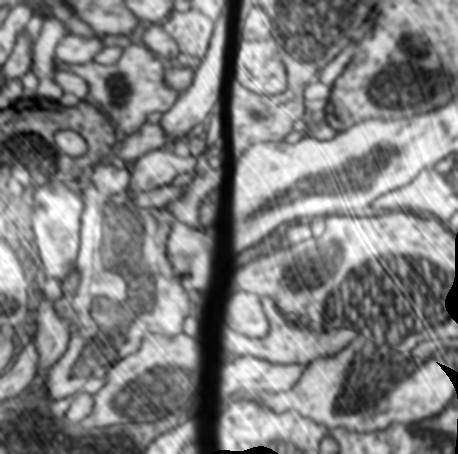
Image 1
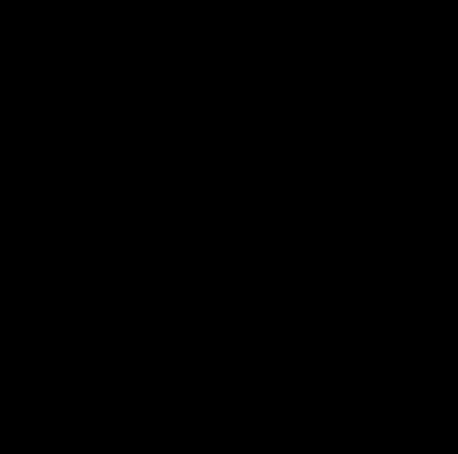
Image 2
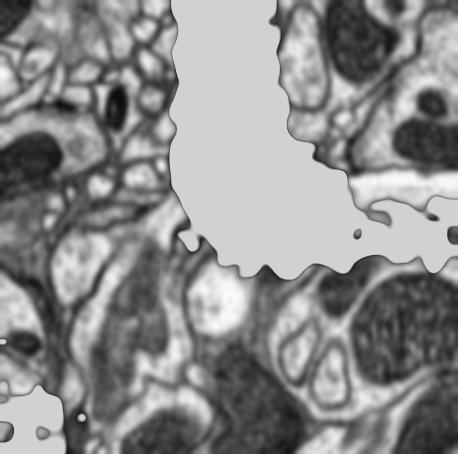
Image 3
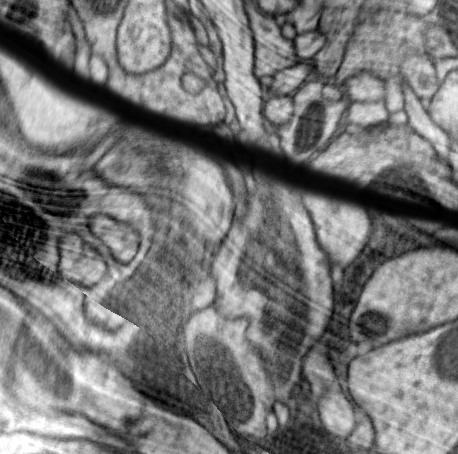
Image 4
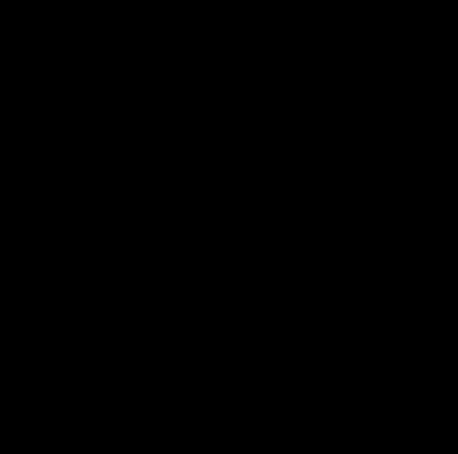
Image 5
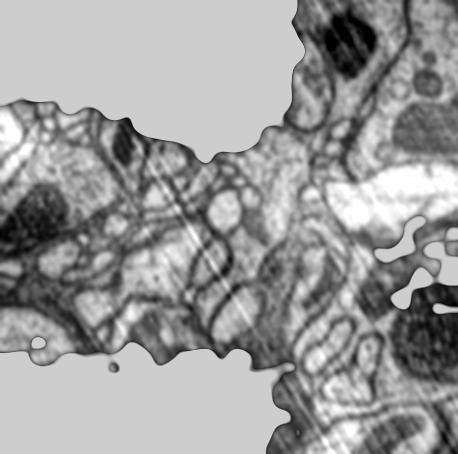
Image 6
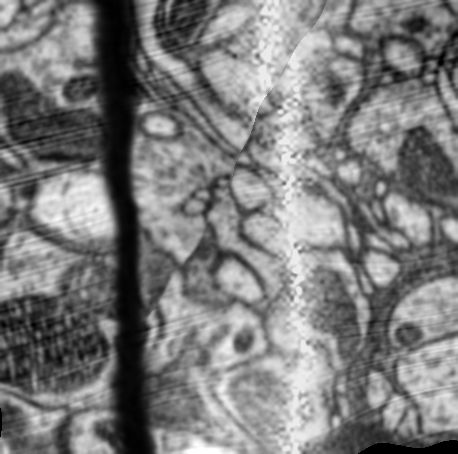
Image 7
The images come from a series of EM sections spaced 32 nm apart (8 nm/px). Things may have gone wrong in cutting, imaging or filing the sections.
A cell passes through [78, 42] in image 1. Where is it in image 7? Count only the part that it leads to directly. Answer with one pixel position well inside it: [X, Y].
[403, 56]

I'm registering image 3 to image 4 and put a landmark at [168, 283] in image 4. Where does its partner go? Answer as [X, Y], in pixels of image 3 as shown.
[242, 385]

